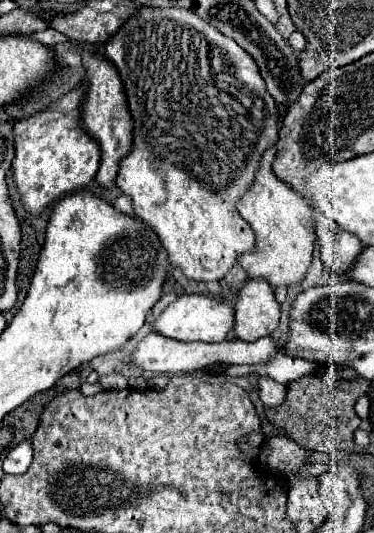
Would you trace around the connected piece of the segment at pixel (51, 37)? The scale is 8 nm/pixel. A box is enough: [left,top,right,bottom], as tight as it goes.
[31,29,67,47]

